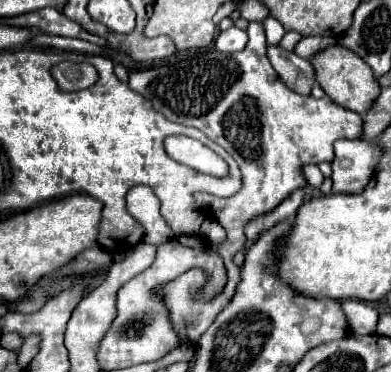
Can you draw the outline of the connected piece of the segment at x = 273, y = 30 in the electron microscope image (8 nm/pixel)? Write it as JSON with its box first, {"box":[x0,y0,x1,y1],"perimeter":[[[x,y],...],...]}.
{"box":[263,17,285,47],"perimeter":[[[273,17],[263,19],[263,27],[265,27],[265,33],[267,33],[267,45],[269,47],[271,45],[277,45],[283,39],[283,35],[285,35],[283,25],[277,19],[273,19]]]}

